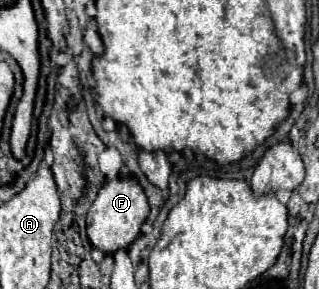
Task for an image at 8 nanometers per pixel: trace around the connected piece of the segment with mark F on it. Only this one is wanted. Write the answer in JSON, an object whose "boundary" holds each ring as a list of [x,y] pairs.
{"boundary":[[[109,179],[103,183],[103,187],[99,189],[89,213],[87,213],[87,235],[89,241],[93,243],[93,247],[101,249],[103,253],[115,253],[117,249],[127,249],[141,233],[141,225],[149,215],[149,203],[147,197],[141,189],[141,185],[135,179]]]}

